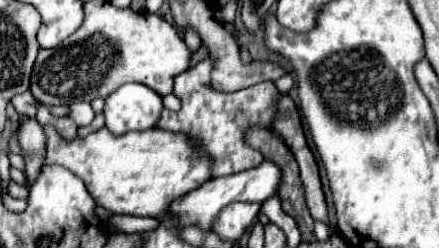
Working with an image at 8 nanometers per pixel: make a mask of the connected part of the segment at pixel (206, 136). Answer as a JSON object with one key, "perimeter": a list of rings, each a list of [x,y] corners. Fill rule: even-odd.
{"perimeter":[[[210,59],[200,61],[196,67],[180,73],[174,79],[174,95],[182,101],[182,109],[178,113],[162,109],[162,115],[156,123],[158,129],[166,129],[172,133],[184,133],[190,137],[194,145],[198,145],[204,153],[212,157],[212,173],[214,177],[240,173],[258,166],[264,157],[260,151],[246,147],[244,143],[244,131],[252,125],[270,127],[274,113],[276,113],[276,101],[280,91],[272,81],[262,81],[254,87],[240,89],[234,93],[222,93],[214,91],[210,85],[204,85],[204,69],[210,69]]]}

